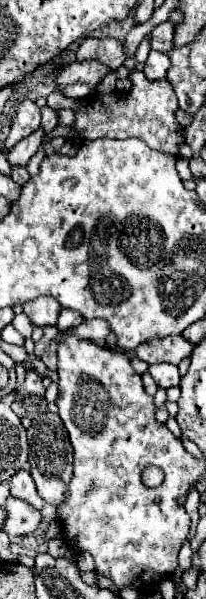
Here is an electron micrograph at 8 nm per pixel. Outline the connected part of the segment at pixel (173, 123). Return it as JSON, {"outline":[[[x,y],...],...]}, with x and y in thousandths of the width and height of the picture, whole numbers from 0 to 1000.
{"outline":[[[617,98],[602,109],[631,115],[621,129],[641,135],[641,147],[621,155],[553,155],[553,159],[476,159],[456,155],[456,165],[359,169],[320,159],[262,152],[233,159],[243,179],[311,179],[350,182],[369,189],[369,205],[350,209],[408,232],[485,232],[485,229],[553,229],[553,232],[612,232],[612,229],[680,229],[718,245],[777,249],[796,255],[864,262],[864,242],[893,239],[883,232],[883,212],[864,209],[845,185],[864,182],[864,165],[845,159],[845,149],[806,132],[728,135],[680,119],[650,117],[655,102]]]}

